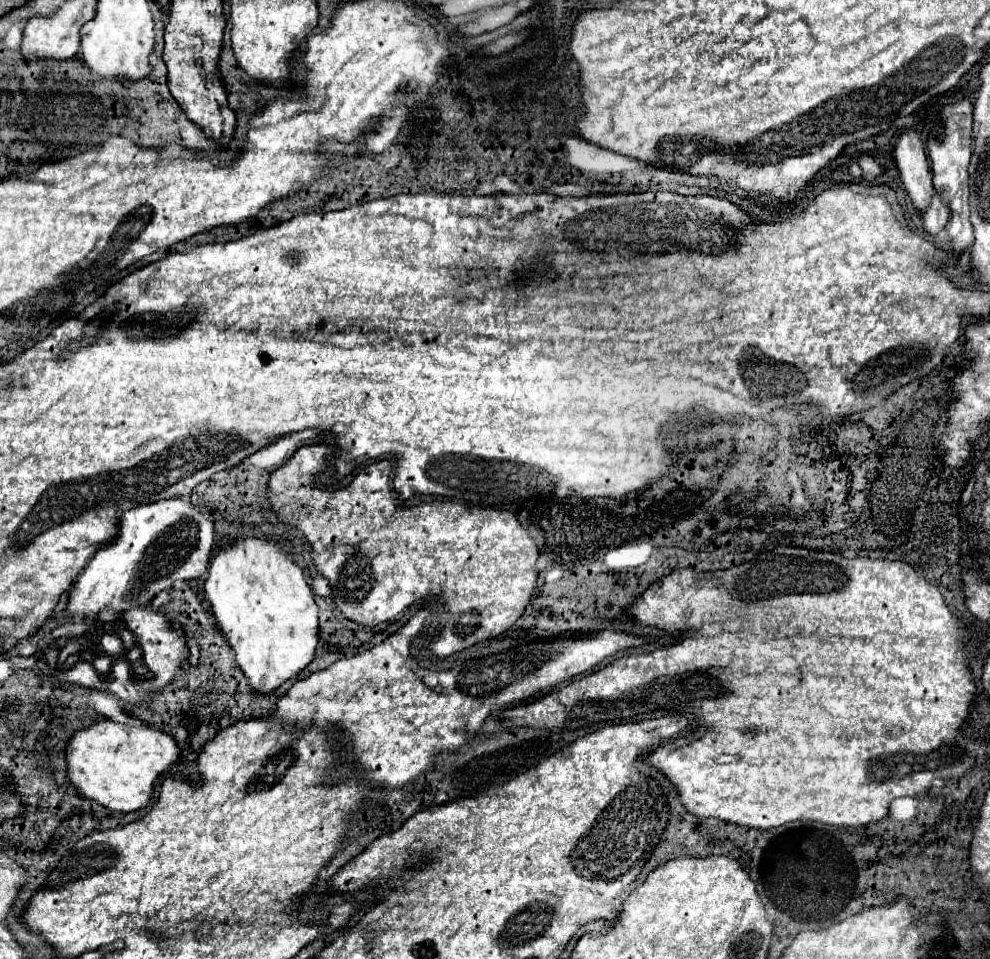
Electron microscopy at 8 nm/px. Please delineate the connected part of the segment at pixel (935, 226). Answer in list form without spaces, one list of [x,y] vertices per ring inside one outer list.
[[[934,192],[930,206],[922,212],[922,222],[924,222],[924,230],[932,236],[936,236],[948,222],[948,208],[940,196],[940,192]]]

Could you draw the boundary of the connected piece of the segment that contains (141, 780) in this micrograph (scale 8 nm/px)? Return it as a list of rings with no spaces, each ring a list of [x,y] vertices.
[[[96,720],[74,732],[66,744],[68,780],[88,800],[94,800],[114,812],[134,812],[146,808],[152,798],[152,784],[160,772],[178,760],[180,748],[174,738],[152,726],[116,724]]]

